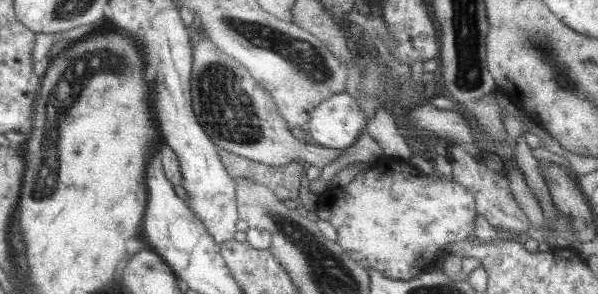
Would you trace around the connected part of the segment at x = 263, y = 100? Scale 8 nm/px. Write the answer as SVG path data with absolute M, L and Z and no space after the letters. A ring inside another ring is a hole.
M202 25L188 28L193 43L193 69L190 80L190 97L198 123L211 136L214 145L252 161L274 167L300 161L307 166L315 165L322 169L338 157L343 150L308 143L294 137L290 125L280 115L273 97L251 77L242 65L222 53L211 42ZM246 97L246 99L244 99Z

